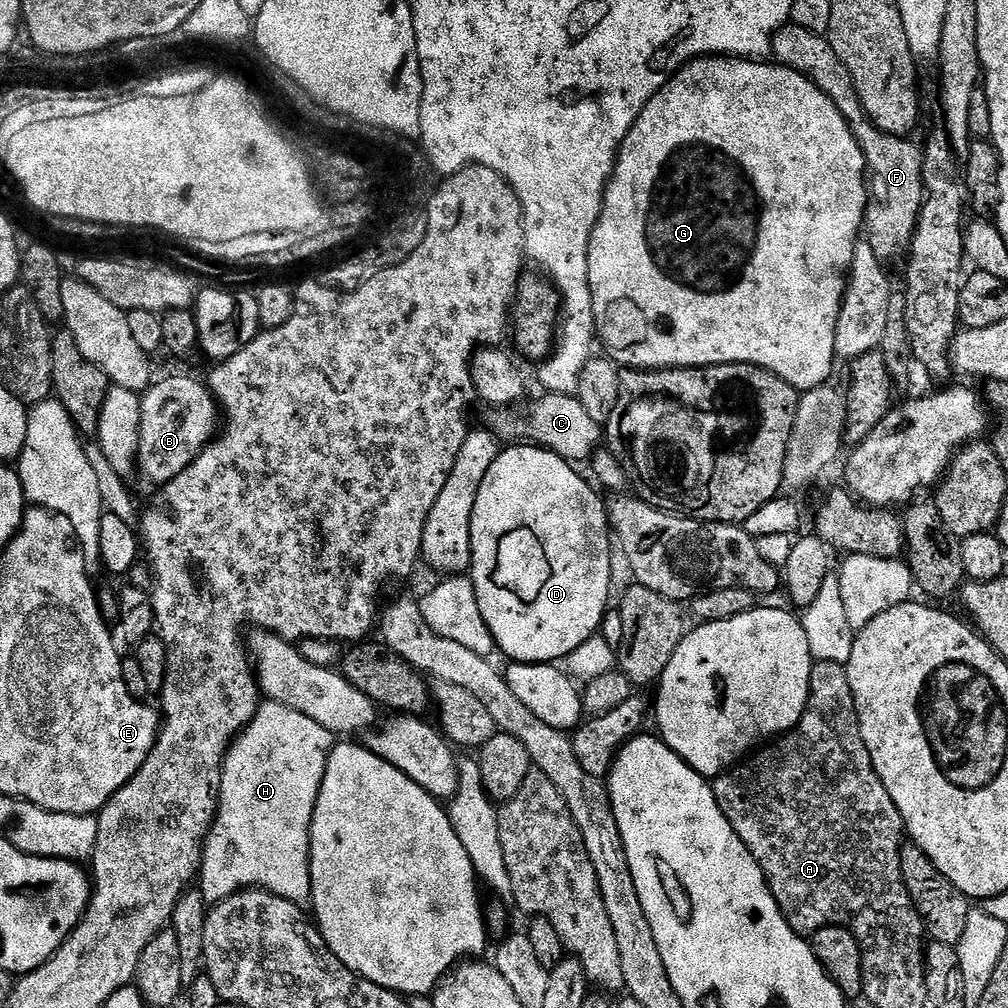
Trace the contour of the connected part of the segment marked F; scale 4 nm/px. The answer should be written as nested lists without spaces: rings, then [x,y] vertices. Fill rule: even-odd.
[[[789,22],[772,35],[772,56],[775,63],[784,64],[814,82],[814,86],[818,86],[818,90],[838,106],[864,155],[868,186],[868,205],[864,211],[867,227],[884,227],[888,235],[884,240],[886,247],[900,248],[903,244],[905,247],[916,231],[916,218],[924,201],[924,154],[921,145],[911,144],[911,139],[902,136],[888,136],[874,126],[858,98],[846,66],[842,66],[842,58],[834,54],[824,36],[802,30],[802,26]]]

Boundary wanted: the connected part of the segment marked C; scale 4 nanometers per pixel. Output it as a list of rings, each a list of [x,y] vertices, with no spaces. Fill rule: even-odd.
[[[544,394],[529,416],[523,416],[520,410],[497,408],[489,411],[487,431],[500,442],[531,442],[533,445],[557,452],[563,460],[591,461],[592,453],[601,447],[600,432],[602,425],[594,422],[579,398],[572,394]]]

